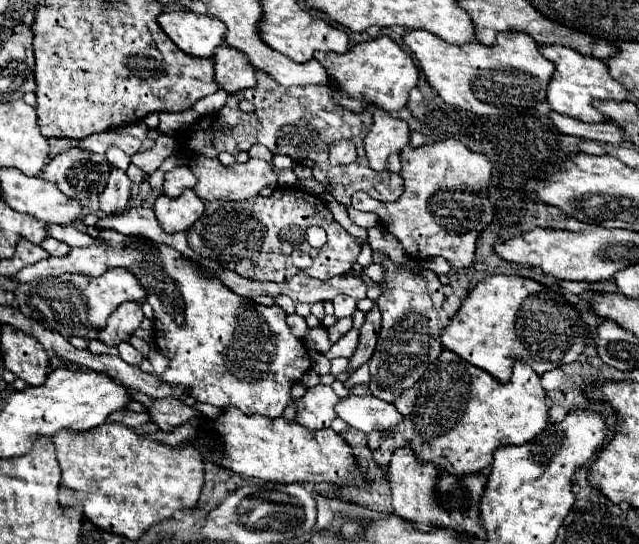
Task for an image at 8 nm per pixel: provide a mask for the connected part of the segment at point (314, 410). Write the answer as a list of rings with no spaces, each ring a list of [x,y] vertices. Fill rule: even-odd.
[[[315,385],[307,389],[301,399],[293,399],[297,417],[295,421],[309,431],[327,429],[335,415],[335,403],[339,403],[337,393],[329,385]]]

